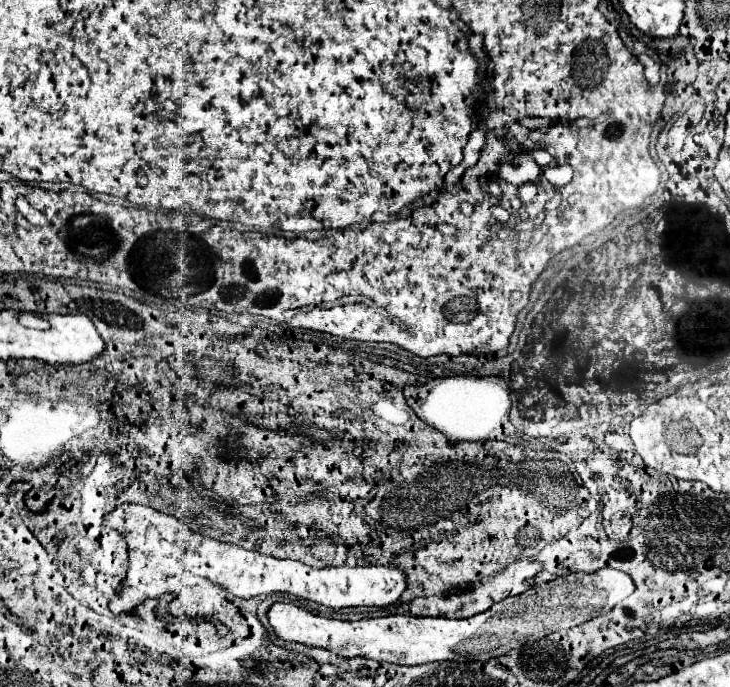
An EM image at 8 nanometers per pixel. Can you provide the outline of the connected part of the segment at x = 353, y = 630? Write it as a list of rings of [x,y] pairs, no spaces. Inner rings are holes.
[[[601,568],[595,570],[591,574],[567,574],[561,578],[555,578],[547,584],[541,584],[537,588],[529,588],[527,592],[519,594],[519,596],[509,596],[497,604],[493,604],[493,608],[489,608],[487,612],[481,612],[477,616],[471,618],[463,618],[463,620],[449,620],[449,618],[415,618],[415,616],[405,616],[405,614],[389,614],[389,616],[381,616],[381,618],[363,618],[357,622],[343,622],[343,620],[331,620],[331,618],[321,618],[315,616],[311,612],[307,612],[305,608],[299,608],[295,604],[275,604],[267,618],[269,624],[273,626],[275,634],[283,640],[293,640],[293,642],[301,642],[307,646],[319,646],[319,648],[327,648],[339,656],[351,658],[351,656],[363,656],[369,660],[377,660],[377,662],[391,662],[391,664],[407,664],[407,666],[415,666],[415,664],[425,664],[425,662],[445,662],[445,660],[453,660],[453,662],[485,662],[497,656],[507,654],[509,650],[513,650],[515,646],[533,642],[533,640],[541,640],[553,632],[559,630],[569,630],[575,628],[595,616],[607,614],[611,612],[621,600],[625,600],[629,594],[633,594],[635,584],[631,580],[629,574],[621,572],[621,570],[613,570],[613,568]]]

